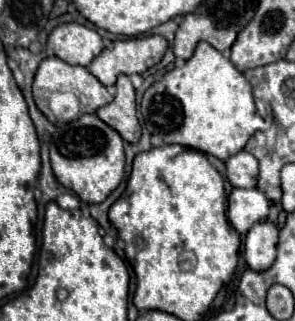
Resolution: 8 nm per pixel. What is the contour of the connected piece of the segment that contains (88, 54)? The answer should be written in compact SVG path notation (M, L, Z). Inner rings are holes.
M64 23L54 27L48 35L48 49L70 65L88 67L90 61L102 51L100 35L80 23Z

